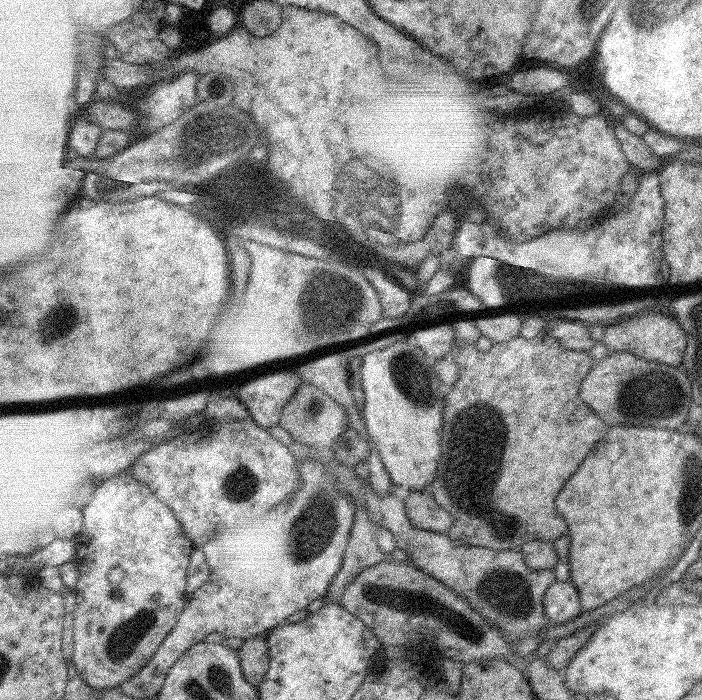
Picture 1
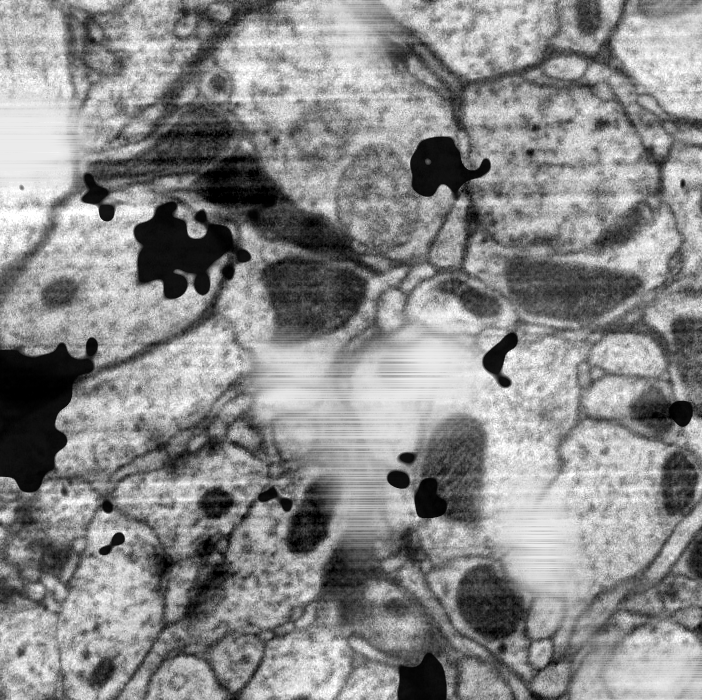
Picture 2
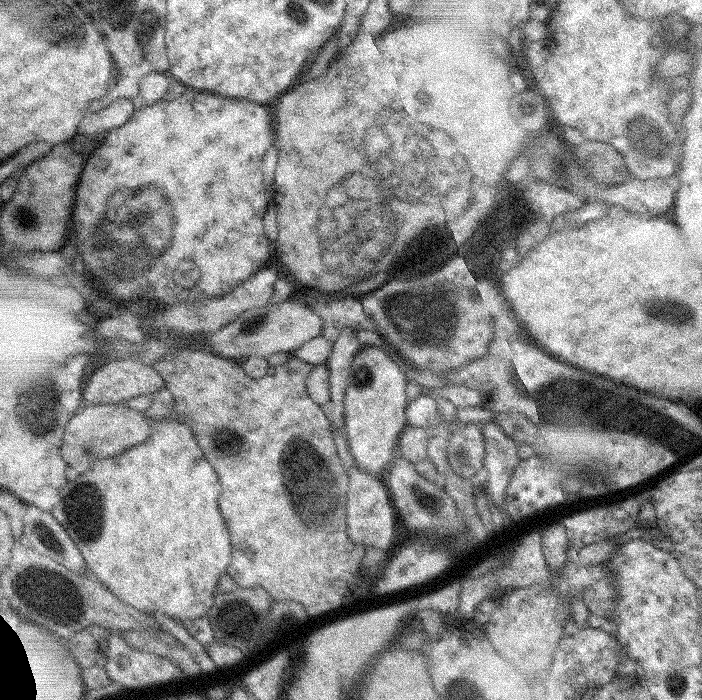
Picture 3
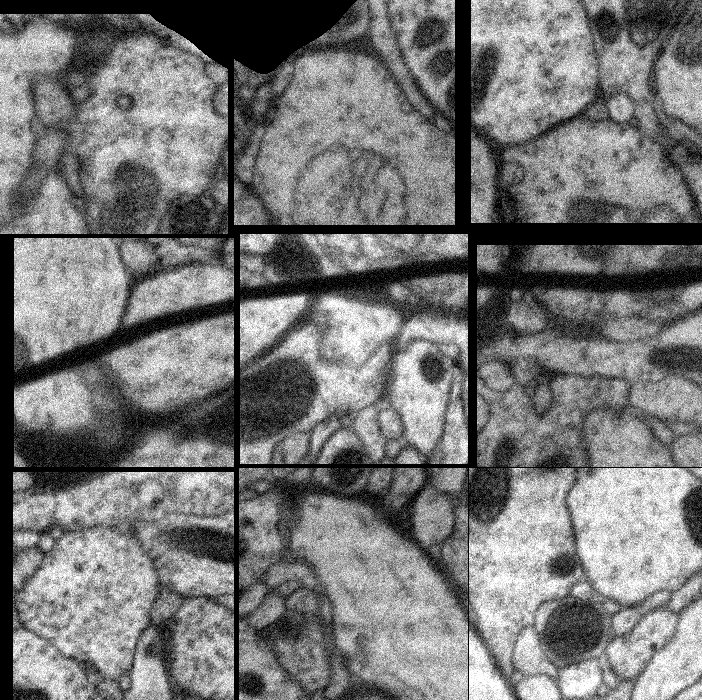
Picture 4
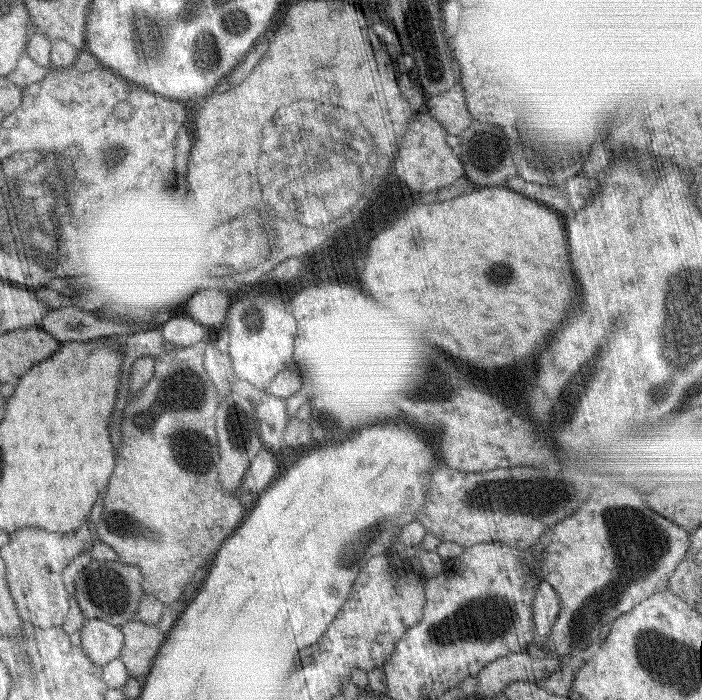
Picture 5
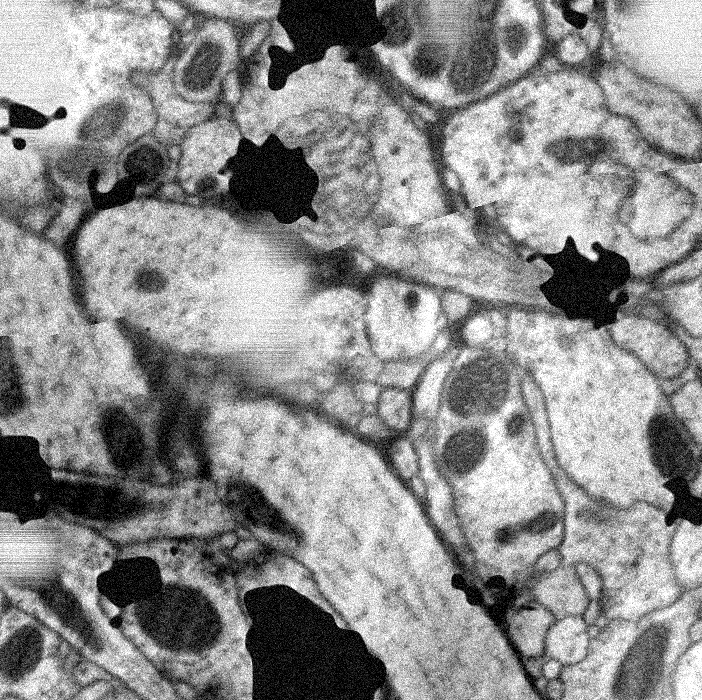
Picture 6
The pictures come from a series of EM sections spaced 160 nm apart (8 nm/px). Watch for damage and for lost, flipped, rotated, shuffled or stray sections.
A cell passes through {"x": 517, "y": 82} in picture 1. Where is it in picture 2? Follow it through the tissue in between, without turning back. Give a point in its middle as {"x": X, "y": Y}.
{"x": 570, "y": 67}

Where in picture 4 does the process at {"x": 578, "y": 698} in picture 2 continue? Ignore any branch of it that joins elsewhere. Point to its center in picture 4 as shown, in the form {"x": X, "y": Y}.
{"x": 684, "y": 662}

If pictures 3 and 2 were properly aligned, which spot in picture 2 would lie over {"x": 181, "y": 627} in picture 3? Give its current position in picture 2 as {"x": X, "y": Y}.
{"x": 585, "y": 586}

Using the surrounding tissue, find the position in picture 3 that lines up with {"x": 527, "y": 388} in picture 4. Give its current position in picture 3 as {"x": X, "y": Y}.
{"x": 272, "y": 367}

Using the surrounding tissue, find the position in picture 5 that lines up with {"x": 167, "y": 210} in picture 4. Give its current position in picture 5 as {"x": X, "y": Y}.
{"x": 506, "y": 135}

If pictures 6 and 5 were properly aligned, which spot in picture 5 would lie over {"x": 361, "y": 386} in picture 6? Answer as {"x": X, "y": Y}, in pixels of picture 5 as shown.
{"x": 306, "y": 387}

